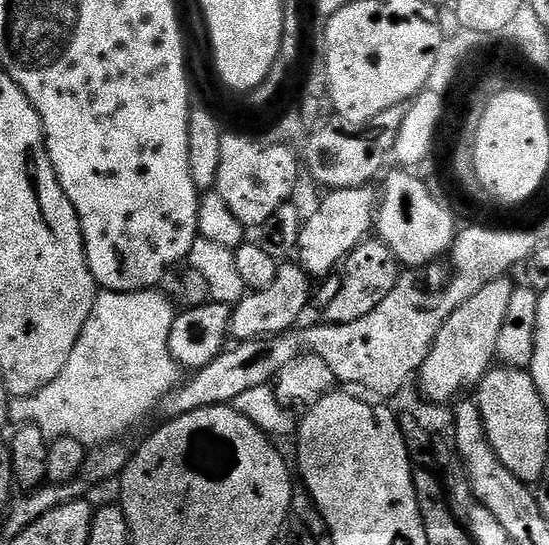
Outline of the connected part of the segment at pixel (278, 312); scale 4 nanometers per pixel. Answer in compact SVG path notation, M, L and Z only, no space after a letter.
M285 263L278 264L277 266L277 278L275 279L275 283L271 283L265 289L254 289L252 291L246 292L245 296L238 301L237 304L234 304L231 309L231 337L234 342L239 341L253 341L257 337L267 337L274 333L288 333L290 329L294 328L298 324L297 321L300 319L301 316L305 313L305 308L308 307L309 301L311 305L311 298L314 296L315 293L315 285L314 282L311 280L308 273L305 272L304 269L301 268L300 264L293 263L293 265L285 265Z

